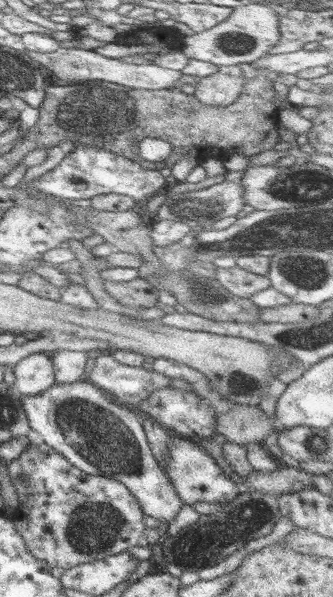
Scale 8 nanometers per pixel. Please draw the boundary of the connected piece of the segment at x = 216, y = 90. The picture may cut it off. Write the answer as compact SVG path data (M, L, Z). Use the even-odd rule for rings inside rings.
M215 72L205 78L201 77L192 96L205 107L227 107L236 102L245 81L243 75L231 77Z

